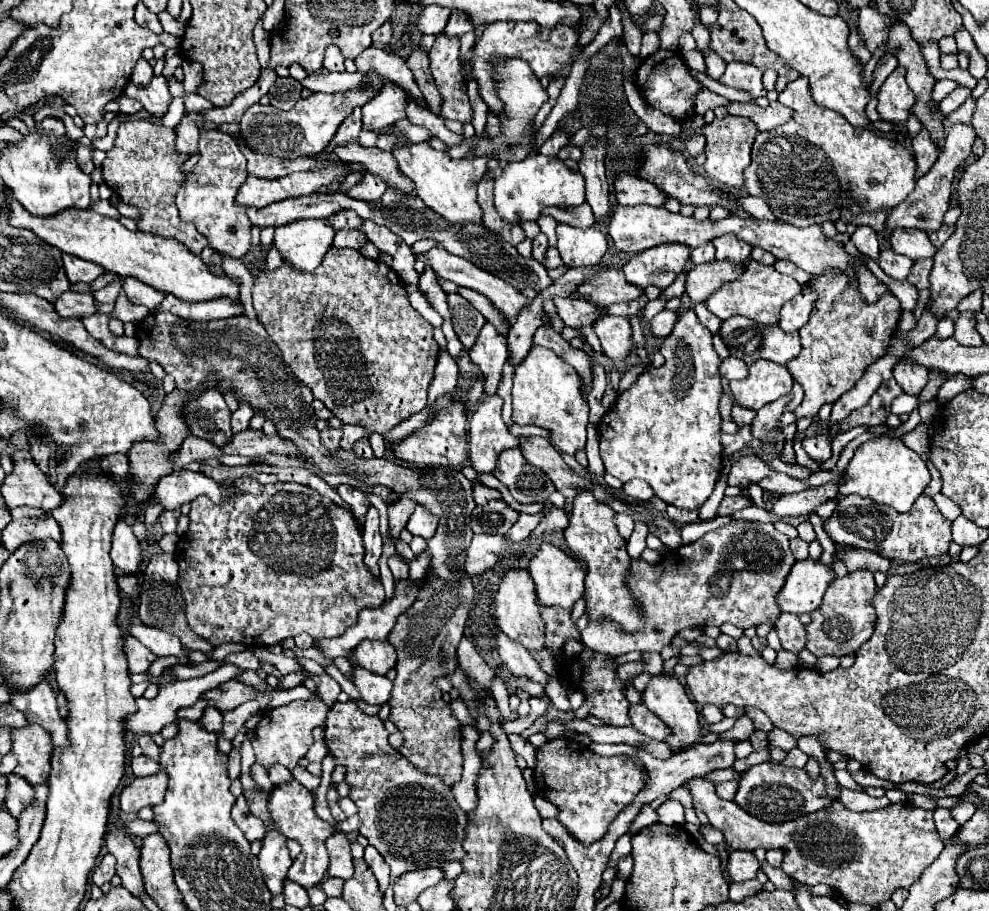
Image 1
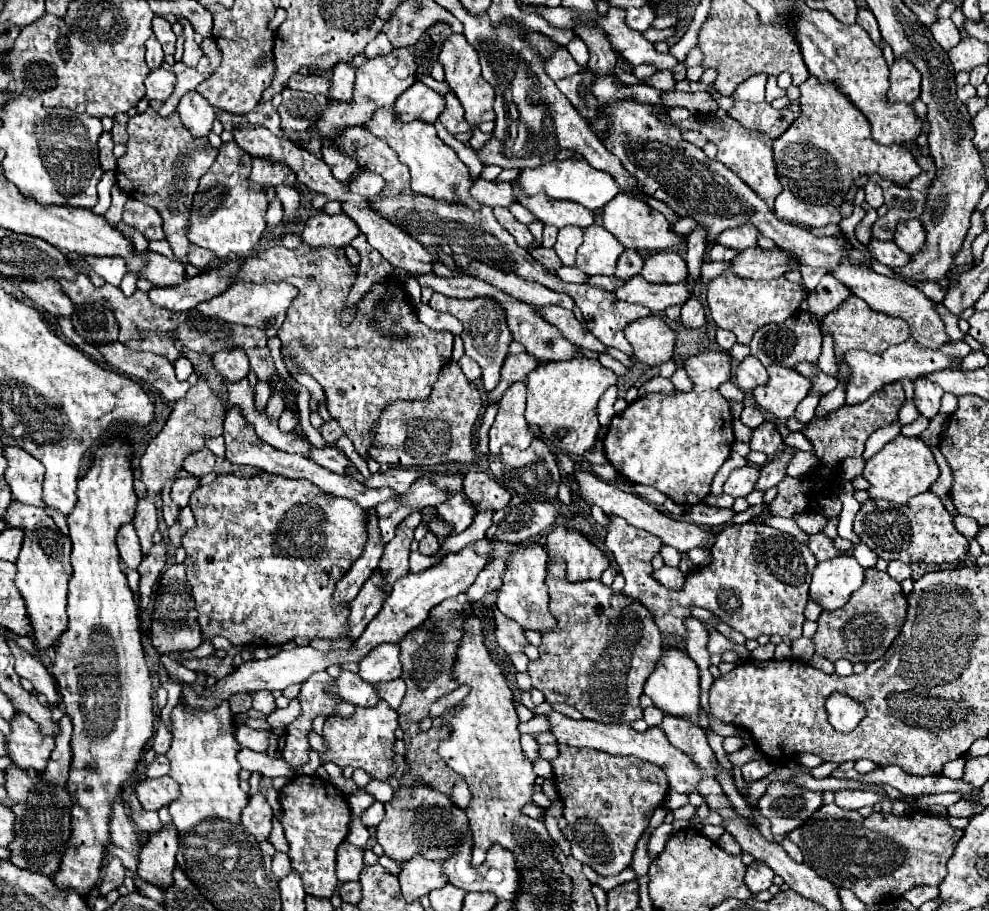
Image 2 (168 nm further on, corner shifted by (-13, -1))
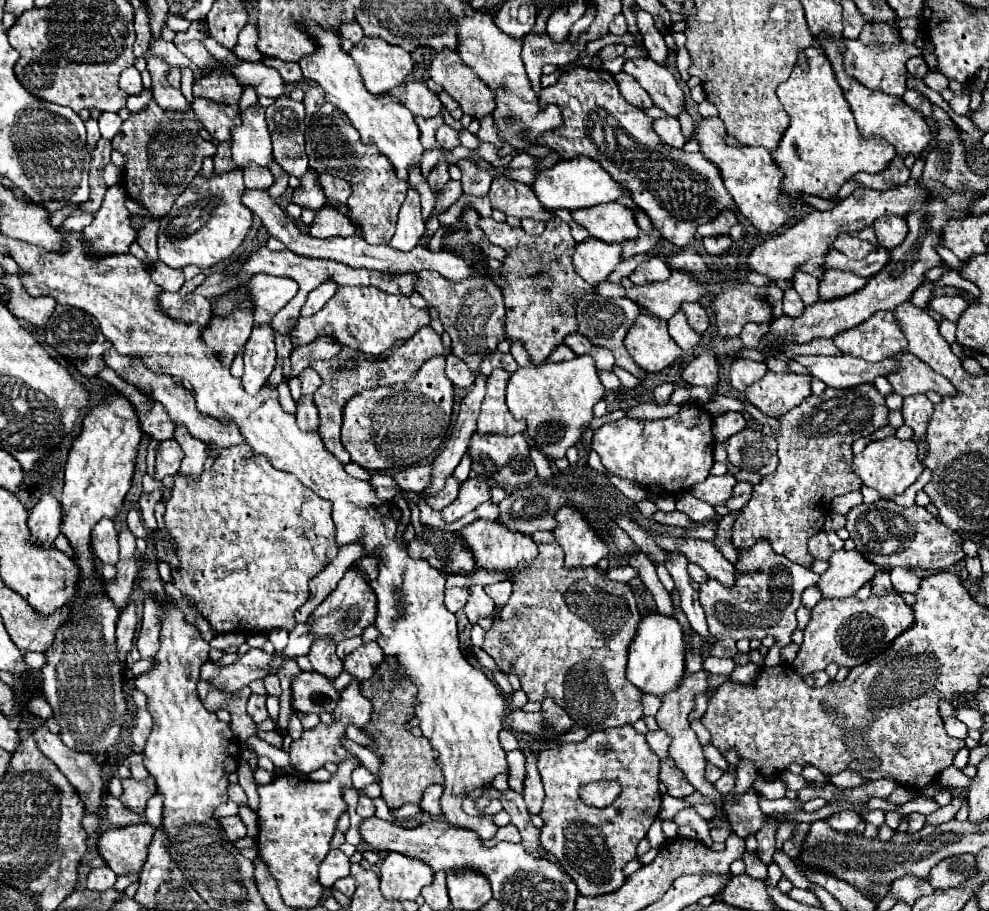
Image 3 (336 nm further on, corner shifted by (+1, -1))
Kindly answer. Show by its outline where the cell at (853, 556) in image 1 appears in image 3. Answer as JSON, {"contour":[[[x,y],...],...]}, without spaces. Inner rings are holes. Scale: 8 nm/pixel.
{"contour":[[[890,569],[890,581],[892,581],[892,587],[894,591],[898,593],[916,593],[918,591],[918,585],[920,585],[920,577],[916,577],[912,571],[908,569]]]}

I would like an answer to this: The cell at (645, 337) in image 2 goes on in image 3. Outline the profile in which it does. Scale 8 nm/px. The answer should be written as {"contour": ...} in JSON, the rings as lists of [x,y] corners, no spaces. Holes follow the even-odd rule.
{"contour":[[[640,313],[636,317],[634,325],[626,333],[624,345],[644,371],[662,371],[682,353],[682,349],[668,335],[666,321],[650,313]]]}

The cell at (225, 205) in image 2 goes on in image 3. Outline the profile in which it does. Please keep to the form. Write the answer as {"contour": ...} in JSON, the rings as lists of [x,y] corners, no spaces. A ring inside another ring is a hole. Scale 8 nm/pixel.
{"contour":[[[240,169],[228,173],[212,173],[210,177],[198,173],[186,191],[176,199],[170,213],[160,221],[160,261],[174,269],[182,269],[184,265],[208,269],[218,261],[232,257],[252,225],[252,213],[246,205],[242,205],[244,191],[246,187]]]}

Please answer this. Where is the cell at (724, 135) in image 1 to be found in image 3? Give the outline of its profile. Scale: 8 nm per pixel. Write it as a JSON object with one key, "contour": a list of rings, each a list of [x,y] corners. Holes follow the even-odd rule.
{"contour":[[[702,117],[694,123],[692,129],[692,139],[700,143],[700,153],[712,161],[724,179],[726,189],[734,197],[740,213],[760,231],[772,233],[780,225],[784,225],[792,213],[786,213],[776,205],[780,197],[780,181],[782,181],[782,171],[776,167],[776,163],[770,157],[768,149],[762,147],[734,147],[726,143],[726,127],[720,117]]]}

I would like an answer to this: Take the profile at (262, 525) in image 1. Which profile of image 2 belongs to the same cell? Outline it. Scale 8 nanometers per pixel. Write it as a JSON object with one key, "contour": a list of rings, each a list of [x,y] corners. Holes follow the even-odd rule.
{"contour":[[[260,471],[254,477],[236,477],[236,475],[218,475],[212,483],[200,485],[196,493],[190,497],[190,509],[196,519],[196,527],[186,531],[182,537],[182,547],[186,549],[186,577],[192,585],[192,597],[196,601],[196,611],[198,611],[198,623],[202,627],[204,641],[212,641],[212,637],[220,635],[230,639],[234,645],[254,645],[254,647],[272,647],[272,645],[284,645],[292,641],[294,637],[306,637],[308,641],[312,639],[338,639],[344,637],[344,629],[348,625],[348,607],[344,605],[334,605],[332,603],[332,593],[336,587],[336,581],[352,567],[352,563],[362,555],[362,549],[368,541],[366,533],[366,521],[364,521],[364,511],[360,505],[352,499],[340,499],[332,497],[330,493],[324,493],[318,489],[314,483],[306,479],[288,479],[282,475],[266,473]]]}

